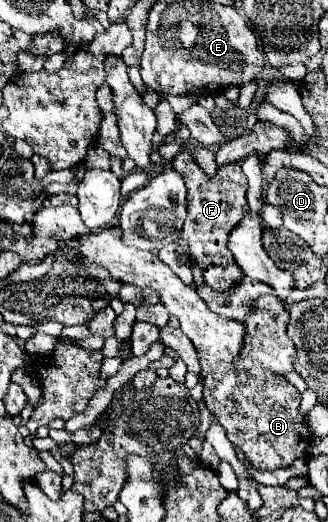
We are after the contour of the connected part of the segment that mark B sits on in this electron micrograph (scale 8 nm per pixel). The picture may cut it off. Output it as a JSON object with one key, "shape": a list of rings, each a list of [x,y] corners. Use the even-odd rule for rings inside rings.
{"shape":[[[105,228],[99,232],[91,232],[85,238],[71,238],[63,244],[65,246],[75,244],[75,248],[79,248],[79,252],[87,252],[87,260],[91,260],[93,264],[105,266],[115,280],[121,280],[121,282],[127,282],[127,284],[133,284],[139,288],[147,286],[147,288],[153,288],[155,292],[159,292],[159,302],[169,310],[171,316],[175,316],[181,322],[181,330],[195,344],[195,350],[199,354],[199,362],[201,362],[201,378],[205,380],[203,394],[205,394],[207,408],[213,412],[213,416],[227,430],[227,438],[233,442],[233,446],[245,454],[247,462],[255,470],[275,470],[281,466],[289,466],[295,458],[303,456],[301,454],[301,450],[305,450],[303,440],[311,440],[311,432],[307,428],[305,416],[299,412],[301,394],[283,376],[277,376],[270,370],[235,368],[233,360],[235,360],[235,356],[239,356],[239,348],[243,348],[243,326],[237,320],[231,320],[231,318],[225,318],[225,316],[211,312],[207,308],[207,304],[201,300],[201,296],[197,294],[197,290],[191,286],[185,286],[181,282],[181,278],[175,276],[173,270],[167,264],[163,264],[153,252],[125,246],[121,242],[121,228]]]}

